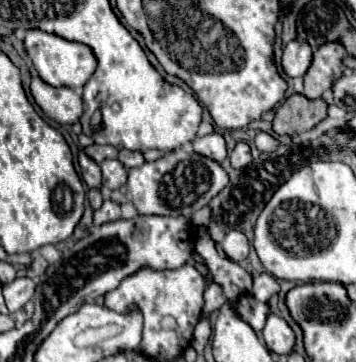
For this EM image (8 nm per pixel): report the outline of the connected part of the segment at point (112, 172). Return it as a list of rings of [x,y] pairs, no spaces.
[[[104,160],[100,164],[102,168],[102,178],[104,178],[104,186],[110,190],[118,190],[126,184],[126,168],[122,166],[122,162],[118,160]]]

